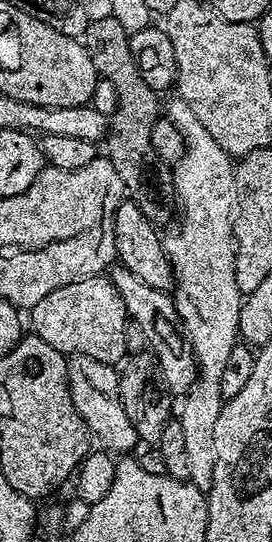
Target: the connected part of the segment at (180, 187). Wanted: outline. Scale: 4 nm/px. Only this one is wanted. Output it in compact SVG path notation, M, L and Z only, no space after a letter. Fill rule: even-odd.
M178 96L166 99L165 116L177 124L181 136L185 140L185 152L179 162L174 163L175 170L175 198L179 201L179 223L175 230L165 234L163 247L167 258L171 262L171 270L175 273L173 283L173 297L175 311L179 313L182 329L190 345L191 351L197 359L197 373L195 384L182 395L183 407L178 407L177 421L181 424L181 433L185 436L185 449L189 459L189 481L204 492L210 490L213 484L213 464L217 464L217 444L213 444L213 427L217 424L217 416L221 416L221 408L225 399L221 392L221 374L229 360L239 329L239 303L241 295L237 288L235 275L235 216L237 207L235 197L235 162L231 155L205 132L205 124L197 120L193 108L185 104L185 100Z

